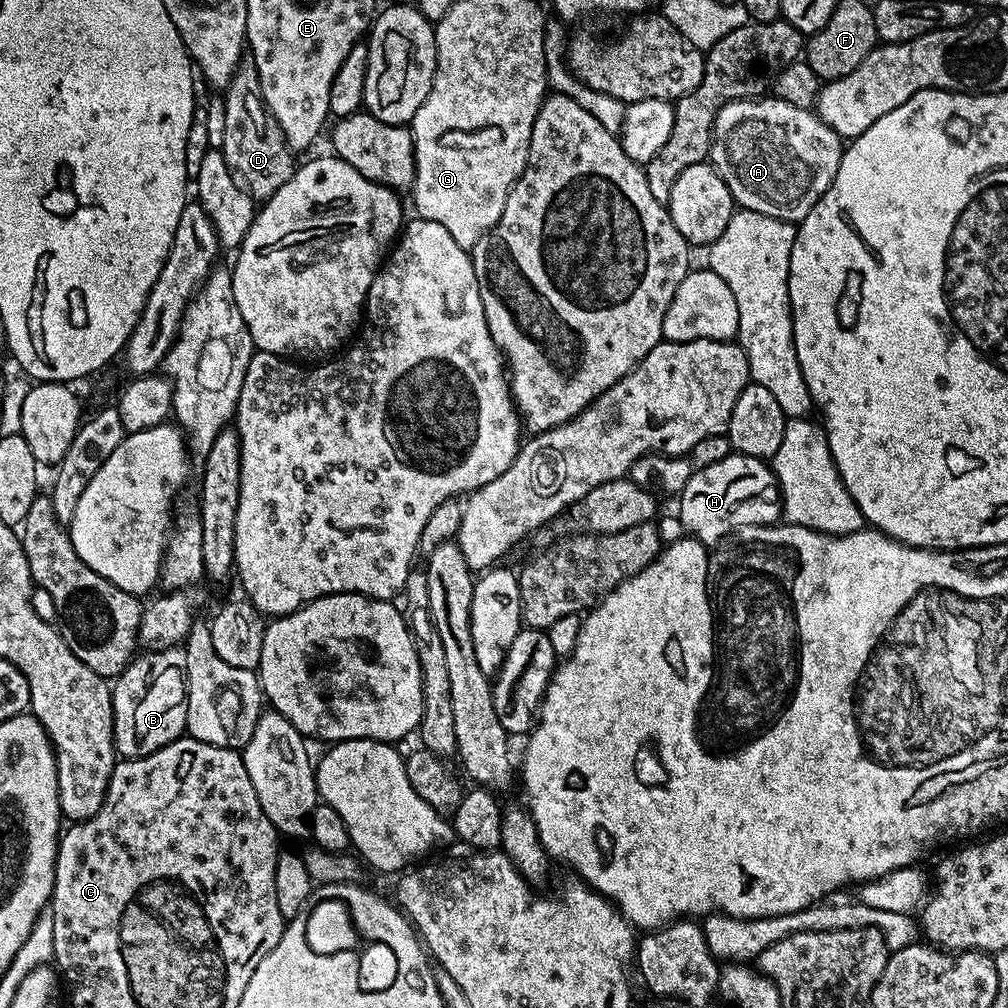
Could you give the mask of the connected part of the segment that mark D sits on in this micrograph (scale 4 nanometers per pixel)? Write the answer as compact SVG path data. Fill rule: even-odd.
M250 54L244 55L238 62L234 78L230 78L228 87L223 89L224 96L224 129L218 132L218 148L223 152L230 170L235 174L236 179L244 185L244 188L251 194L253 200L263 202L269 200L296 172L298 160L295 160L294 149L286 142L278 122L270 115L264 100L260 96L262 86L258 82L258 66Z

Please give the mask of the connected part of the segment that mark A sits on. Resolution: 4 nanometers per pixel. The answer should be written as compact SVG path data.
M775 98L732 100L722 110L712 127L712 145L708 151L712 169L726 182L733 201L740 208L766 214L770 218L799 222L826 194L834 174L838 174L838 162L842 158L845 141L822 122L812 108L790 106L790 102Z

